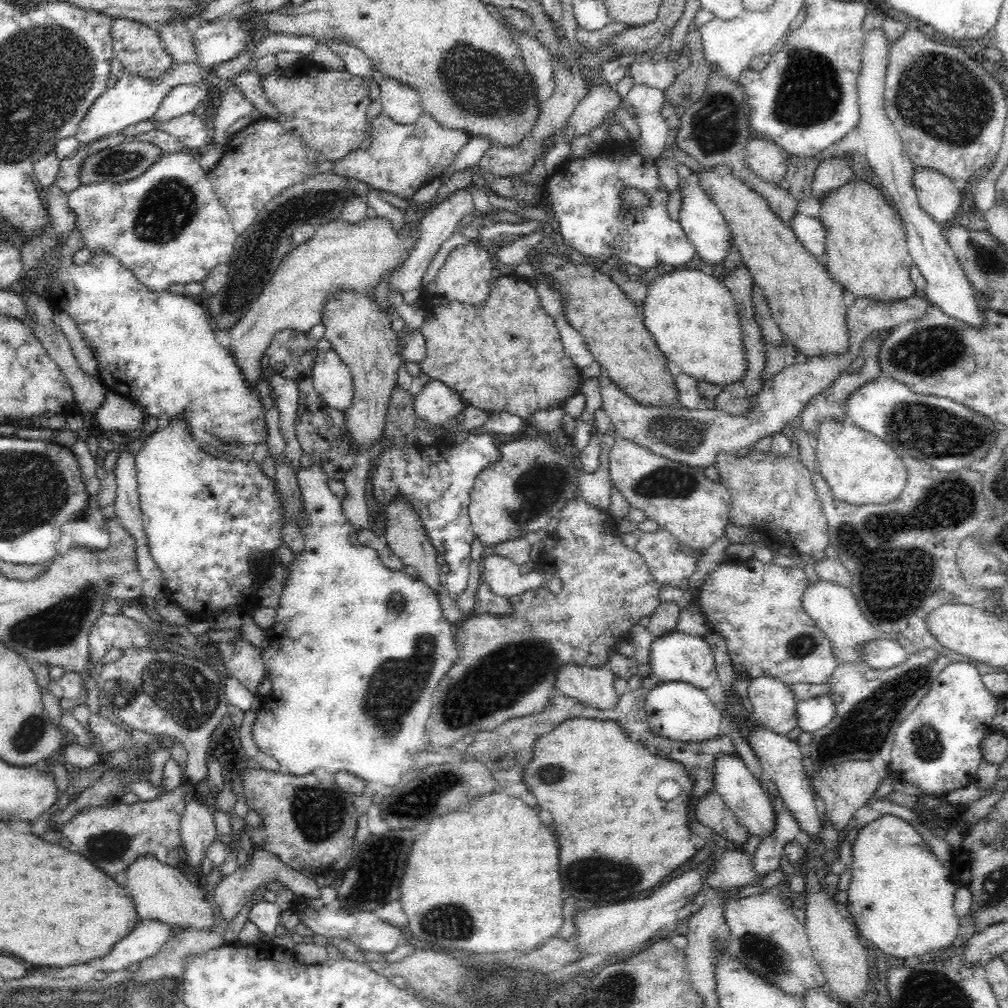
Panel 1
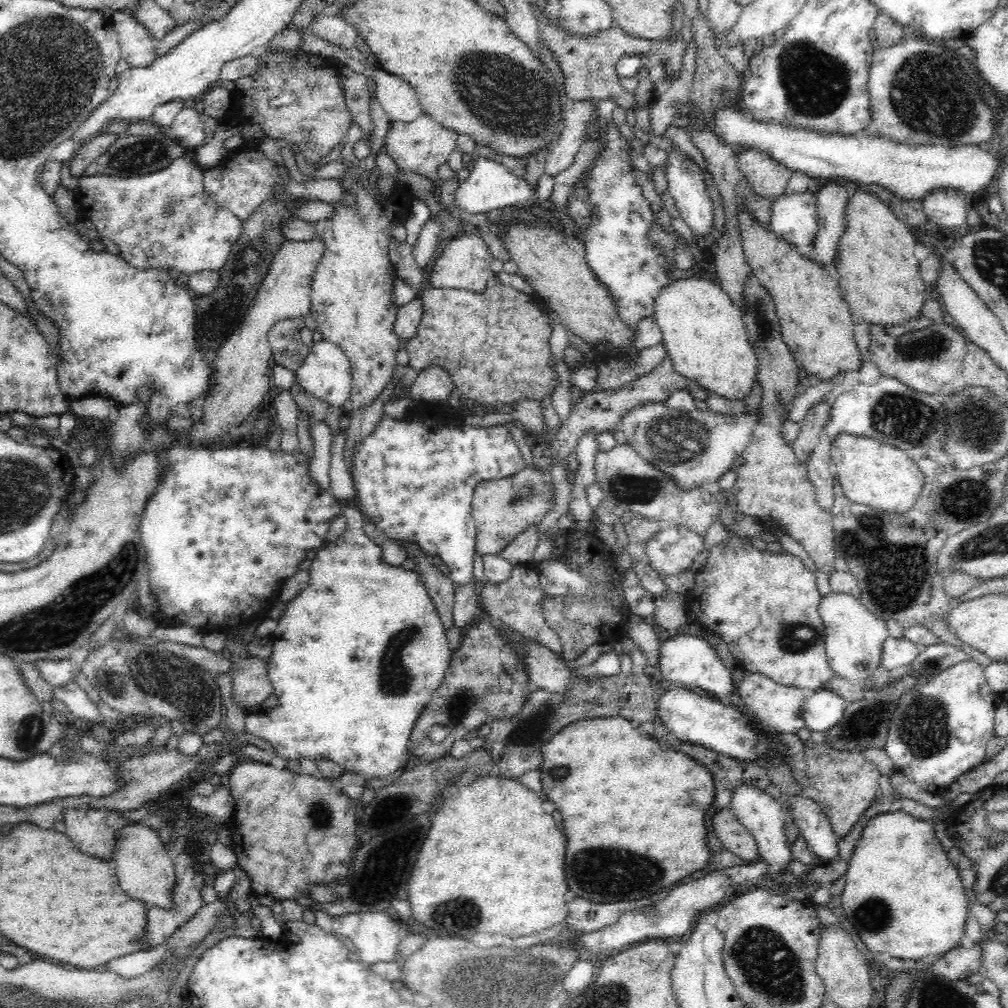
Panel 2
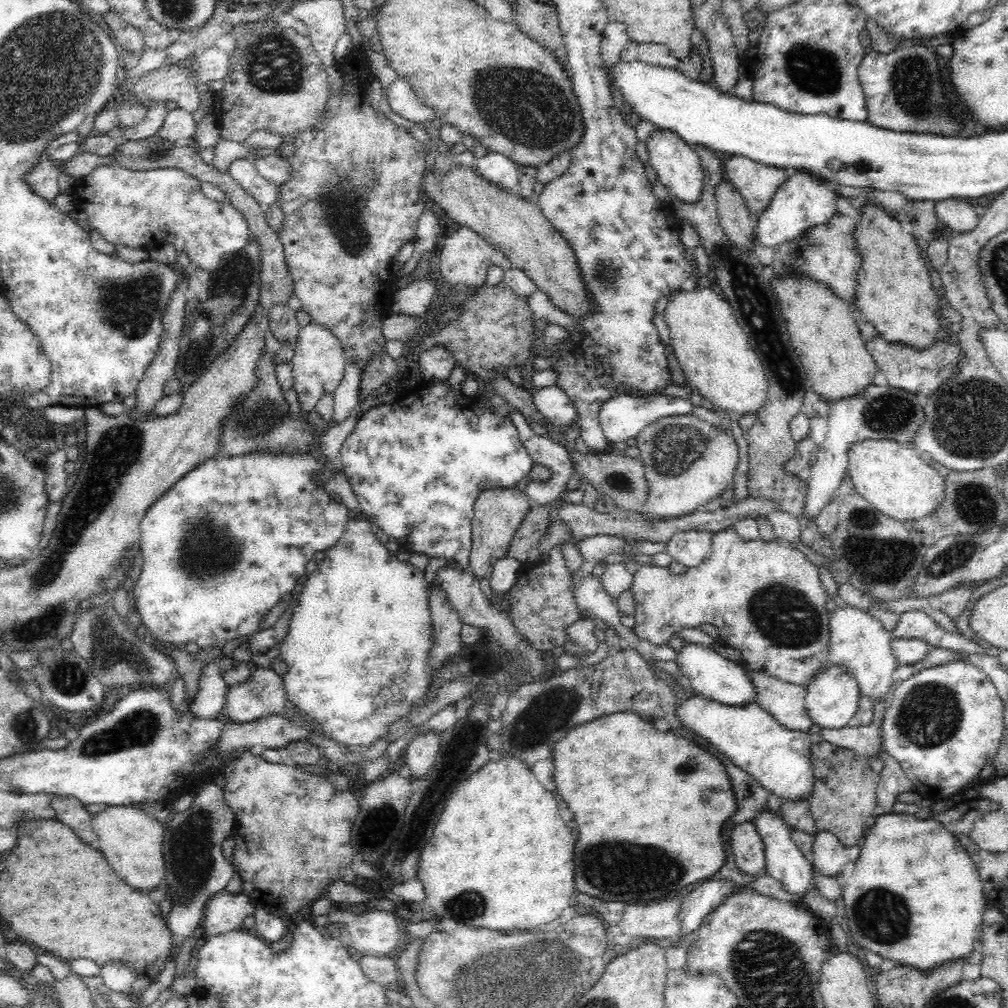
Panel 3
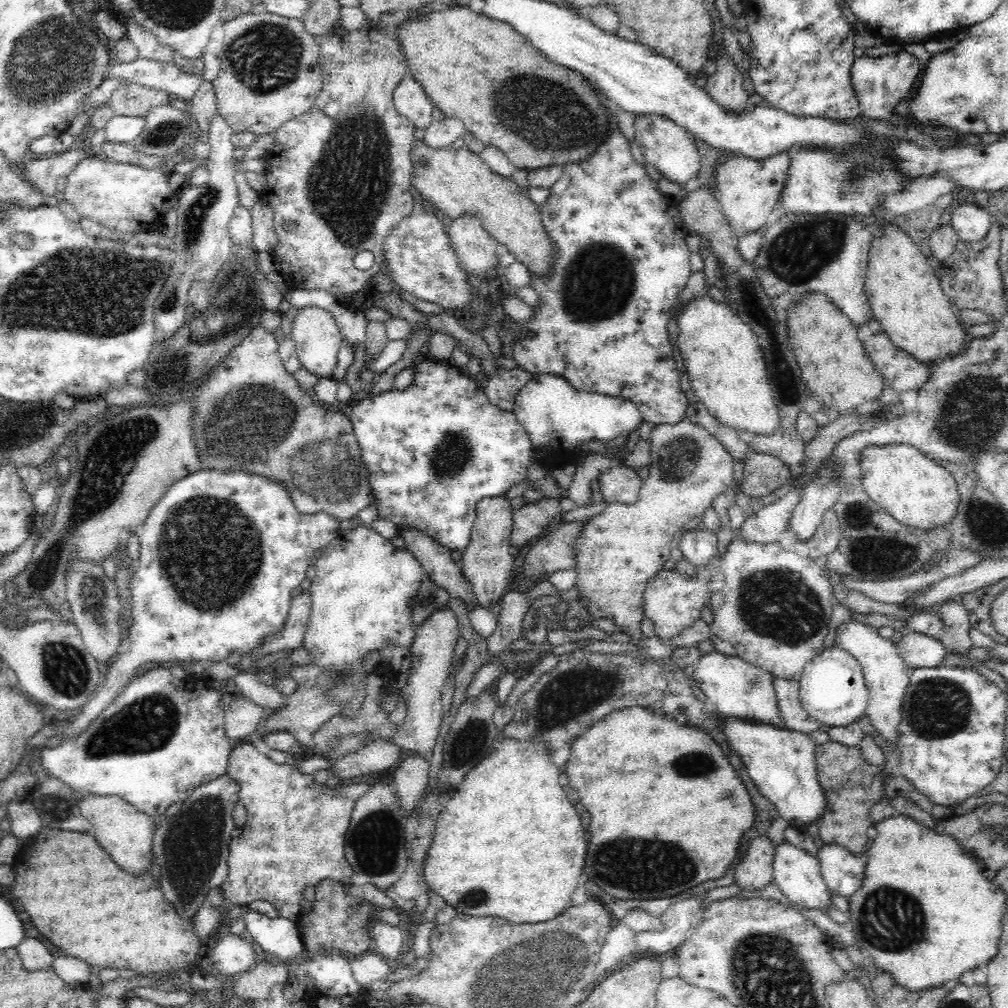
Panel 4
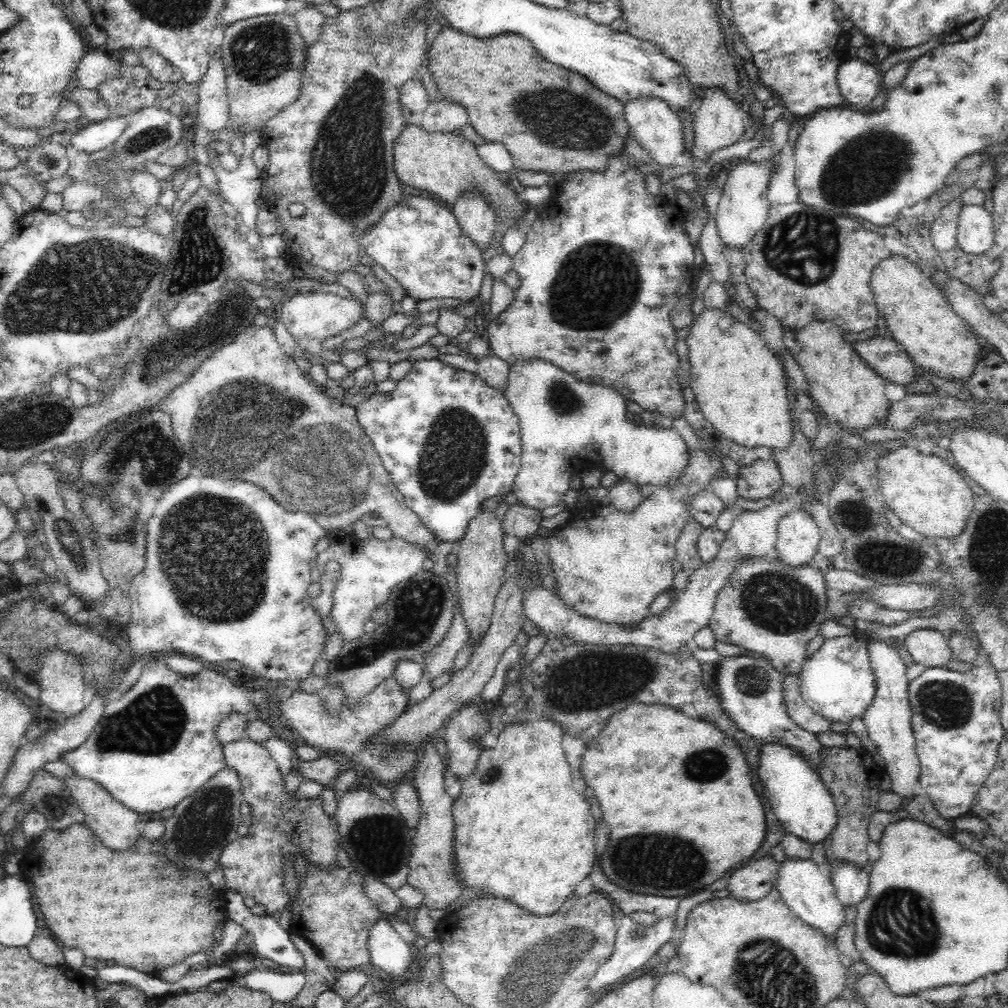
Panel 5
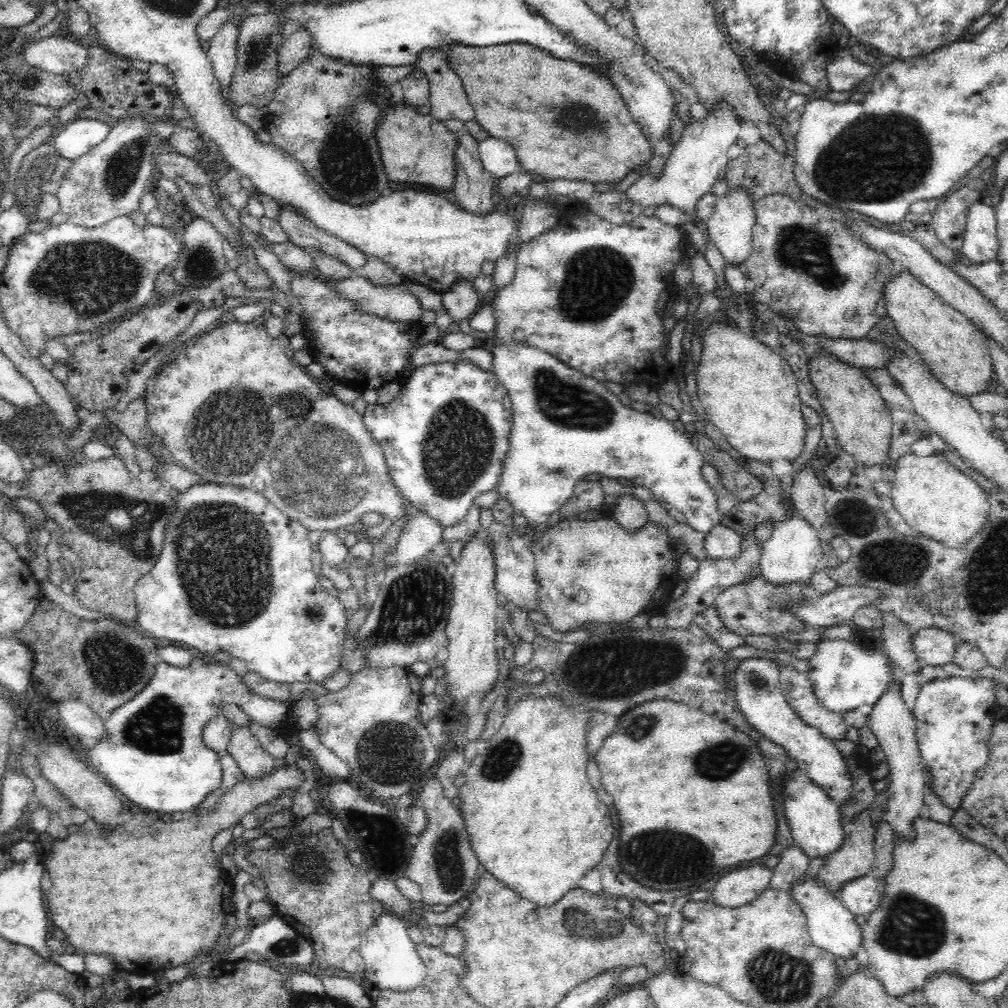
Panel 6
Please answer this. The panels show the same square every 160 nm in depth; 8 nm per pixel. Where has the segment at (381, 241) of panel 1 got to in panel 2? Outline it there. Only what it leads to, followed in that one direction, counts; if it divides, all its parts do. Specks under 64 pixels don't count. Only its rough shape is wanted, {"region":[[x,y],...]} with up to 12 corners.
{"region":[[323,239],[281,244],[242,323],[212,355],[206,446],[270,390],[267,336],[310,316]]}

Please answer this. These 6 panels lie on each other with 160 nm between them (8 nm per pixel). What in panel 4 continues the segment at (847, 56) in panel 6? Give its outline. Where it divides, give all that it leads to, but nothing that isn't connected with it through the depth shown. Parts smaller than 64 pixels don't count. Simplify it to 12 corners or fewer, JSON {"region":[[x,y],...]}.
{"region":[[906,50],[858,57],[852,85],[862,116],[888,120],[920,80]]}

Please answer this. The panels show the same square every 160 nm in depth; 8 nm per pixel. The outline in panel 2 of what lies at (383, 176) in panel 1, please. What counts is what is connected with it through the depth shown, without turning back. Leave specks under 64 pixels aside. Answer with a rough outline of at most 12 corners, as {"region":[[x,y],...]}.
{"region":[[423,113],[392,121],[383,151],[400,171],[439,182],[458,133]]}

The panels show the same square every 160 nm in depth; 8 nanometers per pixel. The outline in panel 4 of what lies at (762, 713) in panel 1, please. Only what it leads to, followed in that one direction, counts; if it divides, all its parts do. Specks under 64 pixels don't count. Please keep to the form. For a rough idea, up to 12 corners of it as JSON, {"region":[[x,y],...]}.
{"region":[[772,680],[783,728],[804,734],[820,728],[799,699],[800,684]]}

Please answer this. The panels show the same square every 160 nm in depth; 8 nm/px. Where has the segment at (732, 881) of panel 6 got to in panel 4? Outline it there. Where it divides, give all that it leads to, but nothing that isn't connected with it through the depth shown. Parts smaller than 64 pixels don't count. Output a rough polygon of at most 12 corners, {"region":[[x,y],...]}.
{"region":[[766,834],[749,840],[735,884],[758,890],[773,880],[775,848]]}

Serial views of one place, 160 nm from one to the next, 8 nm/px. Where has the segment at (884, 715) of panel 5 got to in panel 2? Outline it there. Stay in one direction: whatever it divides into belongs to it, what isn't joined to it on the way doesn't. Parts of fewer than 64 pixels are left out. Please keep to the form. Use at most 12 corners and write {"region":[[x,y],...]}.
{"region":[[846,593],[819,600],[827,662],[846,680],[880,667],[889,636]]}

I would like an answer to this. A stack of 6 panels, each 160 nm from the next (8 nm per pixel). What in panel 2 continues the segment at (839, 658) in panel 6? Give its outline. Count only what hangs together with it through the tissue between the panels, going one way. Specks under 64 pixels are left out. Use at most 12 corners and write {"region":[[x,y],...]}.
{"region":[[831,689],[808,692],[801,717],[810,732],[827,732],[846,704]]}

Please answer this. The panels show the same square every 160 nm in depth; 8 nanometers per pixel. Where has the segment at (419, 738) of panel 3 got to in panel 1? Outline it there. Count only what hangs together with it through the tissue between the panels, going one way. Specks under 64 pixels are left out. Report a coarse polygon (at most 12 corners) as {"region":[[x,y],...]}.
{"region":[[576,496],[553,596],[454,629],[430,749],[544,710],[659,604],[616,519]]}

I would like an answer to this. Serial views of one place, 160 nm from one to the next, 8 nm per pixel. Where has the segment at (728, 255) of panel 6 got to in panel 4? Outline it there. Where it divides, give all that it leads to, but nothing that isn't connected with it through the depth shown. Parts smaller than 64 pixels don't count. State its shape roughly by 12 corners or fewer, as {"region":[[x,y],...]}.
{"region":[[787,153],[733,157],[715,171],[731,229],[750,234],[775,214]]}

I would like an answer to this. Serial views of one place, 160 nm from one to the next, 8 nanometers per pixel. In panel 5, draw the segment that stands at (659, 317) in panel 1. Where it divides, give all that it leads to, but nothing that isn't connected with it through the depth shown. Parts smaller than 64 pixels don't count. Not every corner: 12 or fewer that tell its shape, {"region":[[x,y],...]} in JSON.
{"region":[[725,308],[690,320],[691,388],[746,452],[788,447],[784,370]]}

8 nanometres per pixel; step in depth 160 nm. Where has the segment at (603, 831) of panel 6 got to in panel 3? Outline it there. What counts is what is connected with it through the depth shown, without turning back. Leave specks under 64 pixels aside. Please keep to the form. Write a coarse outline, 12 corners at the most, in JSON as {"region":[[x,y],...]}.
{"region":[[519,757],[456,786],[416,870],[434,920],[573,905],[574,836]]}

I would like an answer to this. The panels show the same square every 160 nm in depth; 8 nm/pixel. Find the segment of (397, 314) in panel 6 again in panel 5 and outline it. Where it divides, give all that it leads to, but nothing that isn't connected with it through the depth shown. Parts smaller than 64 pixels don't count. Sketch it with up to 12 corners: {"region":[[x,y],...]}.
{"region":[[294,292],[276,308],[314,361],[365,317],[365,299]]}

